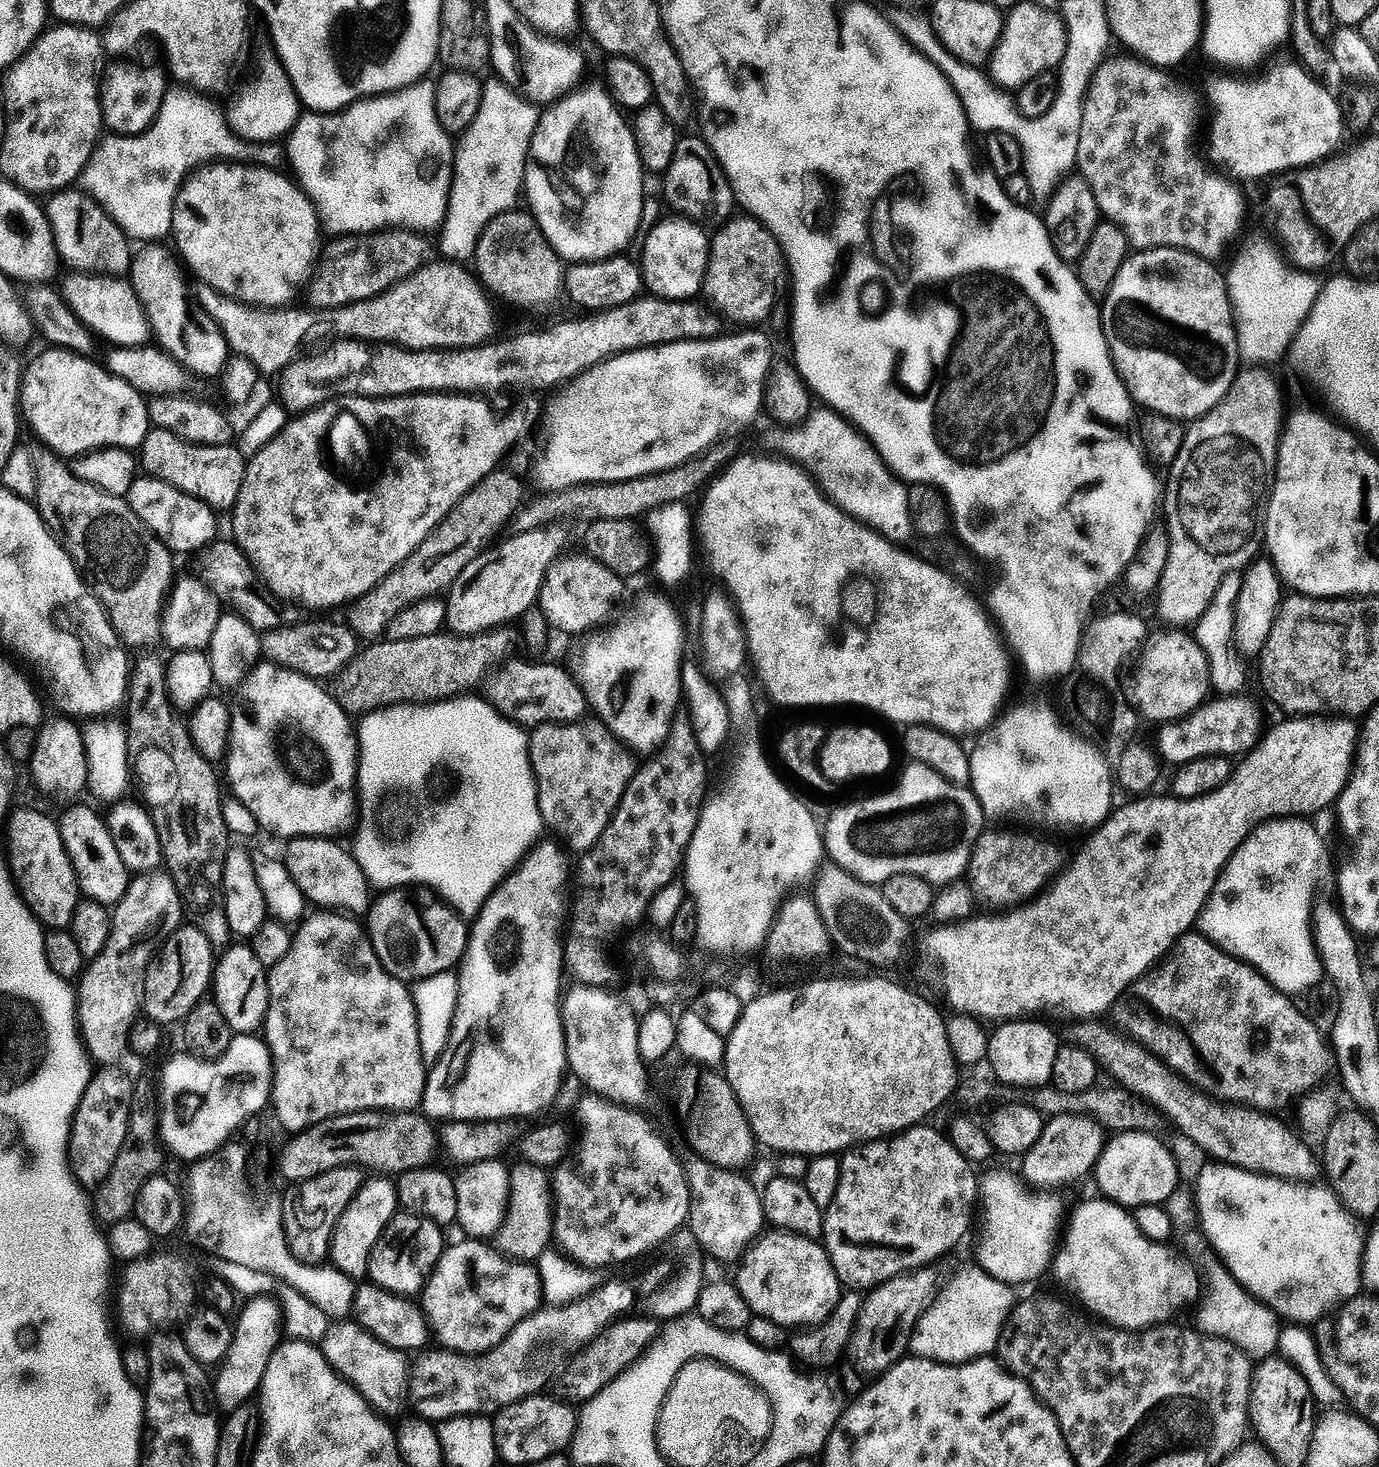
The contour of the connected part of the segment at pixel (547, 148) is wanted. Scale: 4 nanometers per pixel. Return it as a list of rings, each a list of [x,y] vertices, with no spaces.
[[[607,87],[586,88],[582,92],[580,91],[573,91],[564,99],[556,101],[541,115],[540,122],[536,125],[536,133],[532,139],[532,155],[528,157],[528,169],[524,175],[526,204],[527,200],[529,204],[527,204],[527,207],[535,216],[540,229],[544,231],[544,236],[550,242],[552,249],[565,262],[593,262],[619,257],[631,245],[634,234],[638,230],[638,222],[642,218],[642,210],[646,199],[644,195],[644,177],[646,173],[640,165],[640,155],[636,149],[636,139],[629,121],[627,119],[624,121],[625,113],[617,107],[616,101],[609,95]]]

